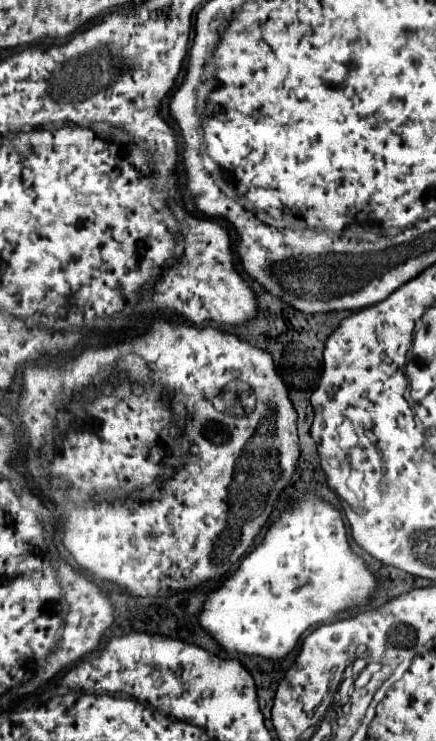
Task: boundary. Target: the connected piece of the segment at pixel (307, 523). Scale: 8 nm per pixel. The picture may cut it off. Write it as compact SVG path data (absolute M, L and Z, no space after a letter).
M299 496L297 504L267 530L259 548L241 560L239 570L209 594L199 622L225 650L279 660L297 646L299 636L309 626L325 622L341 610L367 606L375 586L373 574L347 544L347 530L340 512L331 504L317 500L317 496Z

